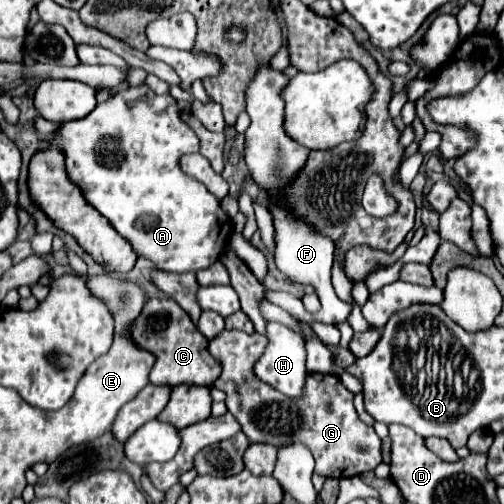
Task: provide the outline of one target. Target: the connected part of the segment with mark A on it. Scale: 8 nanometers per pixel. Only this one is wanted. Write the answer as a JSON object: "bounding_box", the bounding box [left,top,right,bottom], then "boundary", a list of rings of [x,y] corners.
{"bounding_box":[46,85,232,273],"boundary":[[[148,85],[126,87],[108,101],[98,103],[90,115],[78,121],[58,123],[58,131],[46,143],[64,153],[70,181],[94,209],[102,211],[100,215],[110,221],[118,235],[130,241],[136,255],[172,273],[196,273],[218,261],[232,233],[232,221],[222,211],[220,201],[206,191],[206,185],[198,183],[198,179],[190,179],[190,175],[178,167],[178,155],[196,153],[200,149],[200,139],[190,131],[190,125],[180,119],[180,109],[172,95],[156,95]]]}

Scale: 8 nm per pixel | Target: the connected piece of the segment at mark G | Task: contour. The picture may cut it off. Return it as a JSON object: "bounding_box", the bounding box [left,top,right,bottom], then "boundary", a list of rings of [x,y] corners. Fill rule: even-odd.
{"bounding_box":[208,331,382,479],"boundary":[[[222,331],[216,339],[208,343],[210,355],[222,365],[220,377],[230,377],[234,385],[226,389],[226,407],[238,419],[250,443],[270,443],[278,449],[290,443],[304,443],[316,459],[314,473],[336,479],[362,475],[382,463],[380,437],[374,433],[372,427],[358,419],[356,409],[352,405],[354,395],[340,383],[338,377],[310,373],[306,377],[306,391],[302,393],[302,399],[288,399],[270,385],[256,381],[252,373],[254,359],[260,359],[264,349],[266,349],[264,335],[244,331]],[[358,445],[364,445],[366,449],[358,451]]]}

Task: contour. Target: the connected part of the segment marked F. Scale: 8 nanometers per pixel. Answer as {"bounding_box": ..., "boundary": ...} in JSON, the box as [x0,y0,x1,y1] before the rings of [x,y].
{"bounding_box":[265,207,350,323],"boundary":[[[272,207],[270,209],[272,217],[274,217],[274,229],[276,229],[276,267],[290,279],[296,281],[300,285],[310,285],[316,289],[316,295],[322,303],[322,309],[318,313],[308,313],[302,301],[290,294],[282,292],[265,291],[265,297],[273,304],[278,305],[287,311],[293,318],[300,321],[322,321],[322,323],[338,323],[338,321],[346,321],[348,313],[350,313],[350,305],[346,305],[344,301],[338,299],[332,281],[330,281],[330,269],[332,269],[332,257],[334,257],[334,243],[324,235],[314,233],[302,219],[292,217],[286,209],[282,207]]]}

